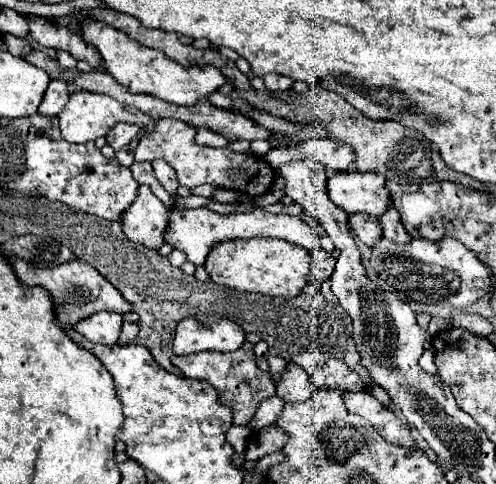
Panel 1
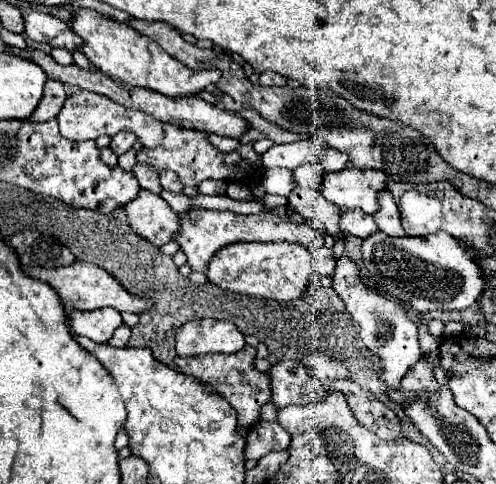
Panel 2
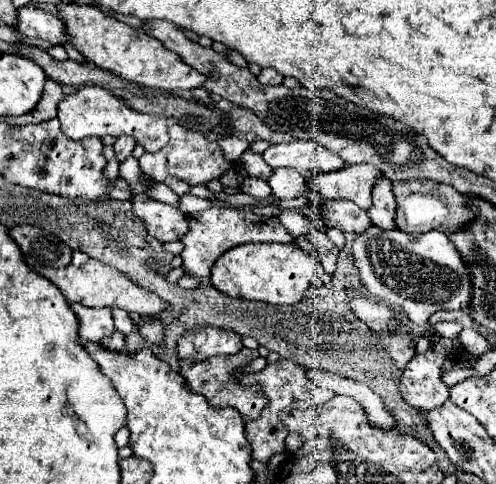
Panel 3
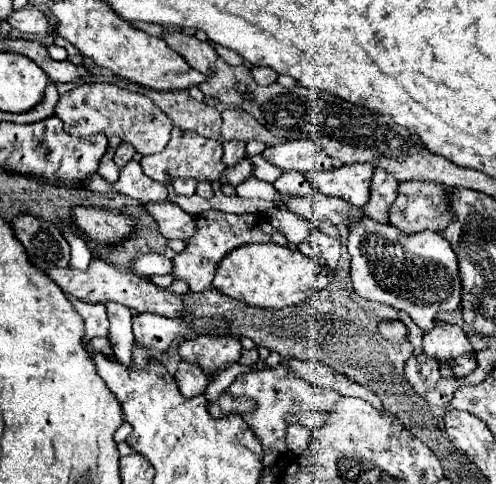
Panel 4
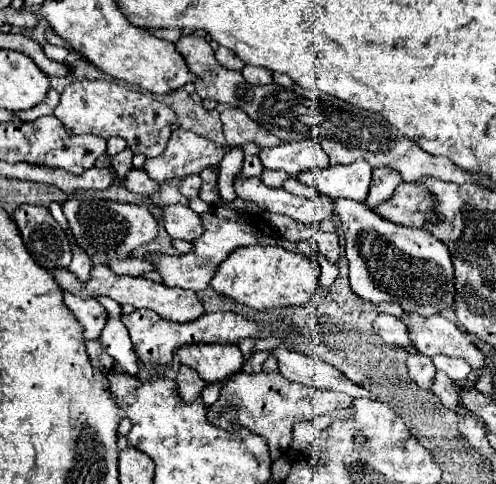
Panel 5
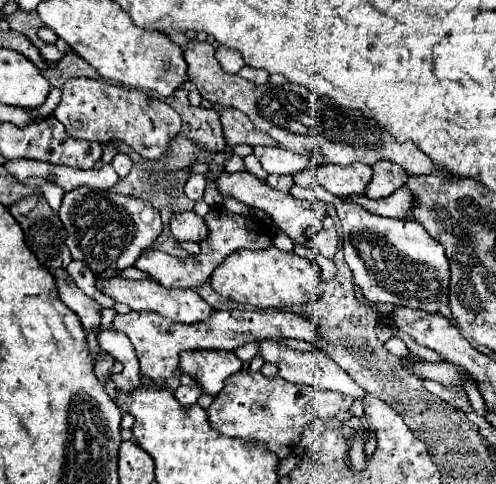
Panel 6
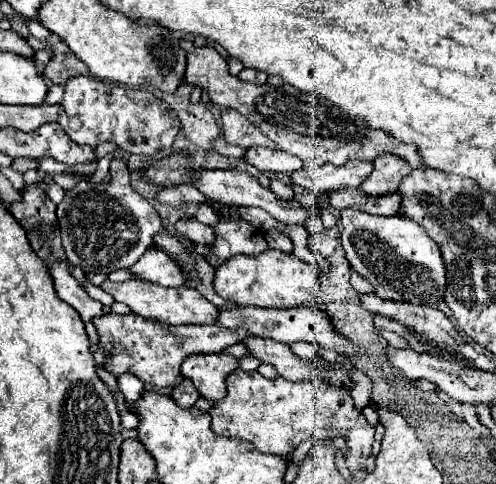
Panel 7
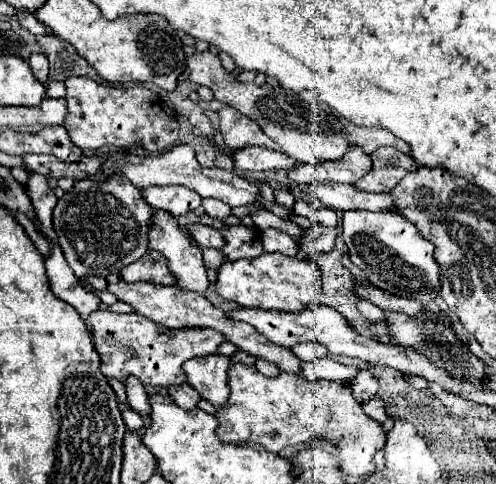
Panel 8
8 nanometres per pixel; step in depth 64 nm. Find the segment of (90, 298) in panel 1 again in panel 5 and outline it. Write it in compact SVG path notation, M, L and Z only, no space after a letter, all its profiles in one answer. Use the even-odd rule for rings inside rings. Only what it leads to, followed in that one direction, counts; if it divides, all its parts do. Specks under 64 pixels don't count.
M94 266L92 268L92 278L86 284L80 284L74 274L68 270L54 270L52 272L60 288L88 298L88 296L110 296L118 304L132 304L134 308L148 308L160 314L164 320L174 320L174 322L192 322L204 314L204 306L198 300L198 294L192 290L182 290L182 288L168 288L160 282L152 282L146 278L134 278L134 276L116 276L110 272L108 266Z

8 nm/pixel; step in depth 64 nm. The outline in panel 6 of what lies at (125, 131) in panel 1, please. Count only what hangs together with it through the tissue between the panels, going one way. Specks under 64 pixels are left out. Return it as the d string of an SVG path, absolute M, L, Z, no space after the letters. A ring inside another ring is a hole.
M116 154L114 160L112 160L112 166L114 166L116 174L118 174L120 178L124 178L124 176L128 176L128 172L130 172L130 168L132 168L132 160L128 158L128 154Z

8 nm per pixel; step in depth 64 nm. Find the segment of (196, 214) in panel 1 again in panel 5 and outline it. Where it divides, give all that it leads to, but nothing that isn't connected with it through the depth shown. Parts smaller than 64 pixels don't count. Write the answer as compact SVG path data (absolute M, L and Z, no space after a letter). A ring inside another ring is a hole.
M214 206L208 212L200 214L200 218L204 222L204 234L198 240L194 240L194 250L190 254L180 254L180 256L168 256L168 254L158 254L158 252L144 254L146 260L150 260L156 266L156 272L162 276L162 282L166 286L180 286L180 288L188 288L194 292L202 292L210 284L218 264L226 260L228 254L232 254L236 248L254 246L254 244L262 244L262 246L280 244L280 236L274 232L270 240L270 224L258 214L236 212L226 206L224 208Z

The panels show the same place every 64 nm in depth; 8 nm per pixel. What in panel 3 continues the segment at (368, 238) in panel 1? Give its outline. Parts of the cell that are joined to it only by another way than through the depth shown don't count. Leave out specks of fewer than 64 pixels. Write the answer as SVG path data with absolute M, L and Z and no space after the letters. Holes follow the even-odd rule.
M324 200L324 208L320 208L320 212L304 208L304 216L318 216L326 226L340 228L346 234L360 234L372 224L368 214L348 200Z

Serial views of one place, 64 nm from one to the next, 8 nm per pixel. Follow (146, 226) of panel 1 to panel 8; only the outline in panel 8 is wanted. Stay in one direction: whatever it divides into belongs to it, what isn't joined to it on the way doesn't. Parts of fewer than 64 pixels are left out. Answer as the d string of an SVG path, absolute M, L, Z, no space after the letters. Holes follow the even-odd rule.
M188 224L188 234L194 236L194 240L196 240L200 246L204 246L204 248L216 248L216 250L220 250L220 248L226 244L222 232L216 230L216 228L212 228L212 226Z

